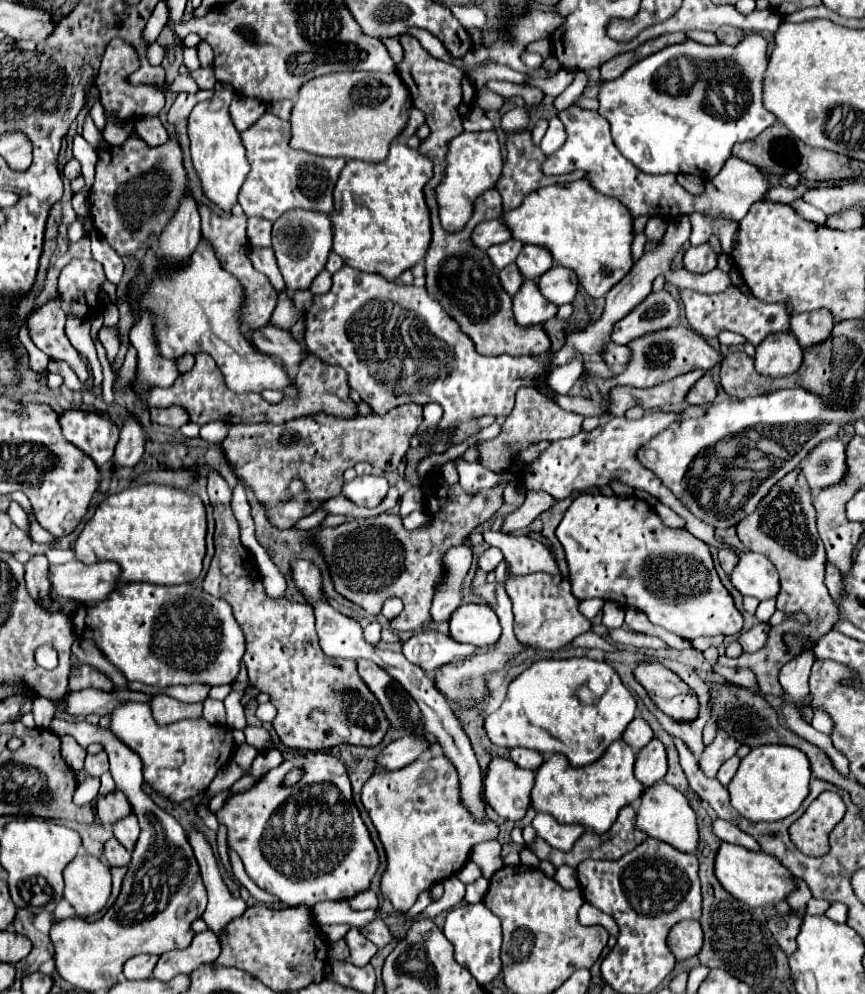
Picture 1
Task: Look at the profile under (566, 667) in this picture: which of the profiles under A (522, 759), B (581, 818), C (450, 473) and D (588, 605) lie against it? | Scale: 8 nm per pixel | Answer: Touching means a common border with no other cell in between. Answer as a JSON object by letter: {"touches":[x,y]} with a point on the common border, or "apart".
{"A":{"touches":[529,748]},"B":{"touches":[583,765]},"C":"apart","D":"apart"}

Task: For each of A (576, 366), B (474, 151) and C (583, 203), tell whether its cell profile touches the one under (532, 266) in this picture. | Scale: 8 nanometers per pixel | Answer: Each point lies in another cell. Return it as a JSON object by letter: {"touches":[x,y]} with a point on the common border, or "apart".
{"A":"apart","B":"apart","C":{"touches":[543,247]}}

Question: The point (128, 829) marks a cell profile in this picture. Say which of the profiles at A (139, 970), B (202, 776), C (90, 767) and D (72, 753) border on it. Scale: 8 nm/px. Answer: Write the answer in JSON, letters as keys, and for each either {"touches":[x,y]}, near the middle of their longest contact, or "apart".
{"A":"apart","B":"apart","C":"apart","D":"apart"}

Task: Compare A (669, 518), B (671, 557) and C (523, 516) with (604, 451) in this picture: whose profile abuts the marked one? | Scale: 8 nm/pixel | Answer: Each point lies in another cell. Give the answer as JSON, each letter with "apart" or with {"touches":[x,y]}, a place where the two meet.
{"A":{"touches":[675,512]},"B":{"touches":[696,537]},"C":{"touches":[543,492]}}

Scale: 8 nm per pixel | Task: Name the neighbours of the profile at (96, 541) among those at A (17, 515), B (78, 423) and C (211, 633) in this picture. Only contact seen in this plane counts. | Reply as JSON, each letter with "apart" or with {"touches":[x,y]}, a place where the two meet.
{"A":"apart","B":"apart","C":{"touches":[156,583]}}

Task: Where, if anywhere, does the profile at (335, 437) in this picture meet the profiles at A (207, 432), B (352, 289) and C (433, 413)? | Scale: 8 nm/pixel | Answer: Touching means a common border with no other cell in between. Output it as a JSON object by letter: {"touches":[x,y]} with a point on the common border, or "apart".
{"A":{"touches":[226,434]},"B":{"touches":[397,406]},"C":{"touches":[421,423]}}

